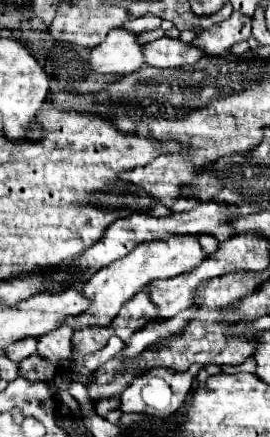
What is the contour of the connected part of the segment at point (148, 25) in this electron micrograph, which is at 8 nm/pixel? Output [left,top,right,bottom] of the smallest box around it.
[123,16,161,34]

